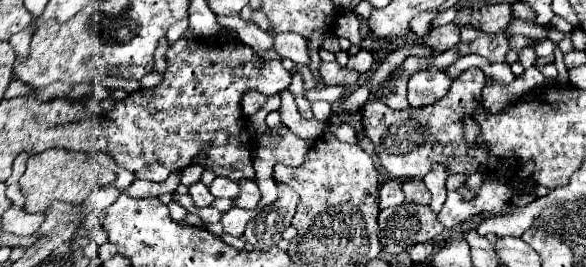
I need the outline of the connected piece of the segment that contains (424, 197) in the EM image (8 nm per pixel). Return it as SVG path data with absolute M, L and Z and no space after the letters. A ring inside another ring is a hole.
M410 179L402 183L402 191L406 195L408 203L416 203L416 205L430 205L430 191L426 189L422 179Z

